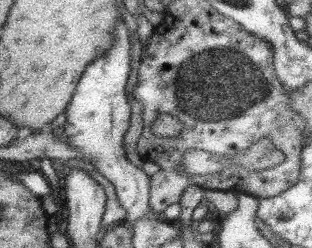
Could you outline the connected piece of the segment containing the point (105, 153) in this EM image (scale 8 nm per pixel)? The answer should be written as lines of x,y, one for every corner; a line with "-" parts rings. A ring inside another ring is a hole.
123,20
114,23
110,36
112,45
104,51
104,55
85,66
84,73
66,104
63,112
63,136
72,145
72,149
86,157
86,161
90,161
92,167
113,184
119,205
126,212
126,221
134,223
143,216
150,221
166,221
167,217
155,214
149,207
149,177
126,158
122,145
130,119
130,105
124,95
130,72
130,43
128,29

